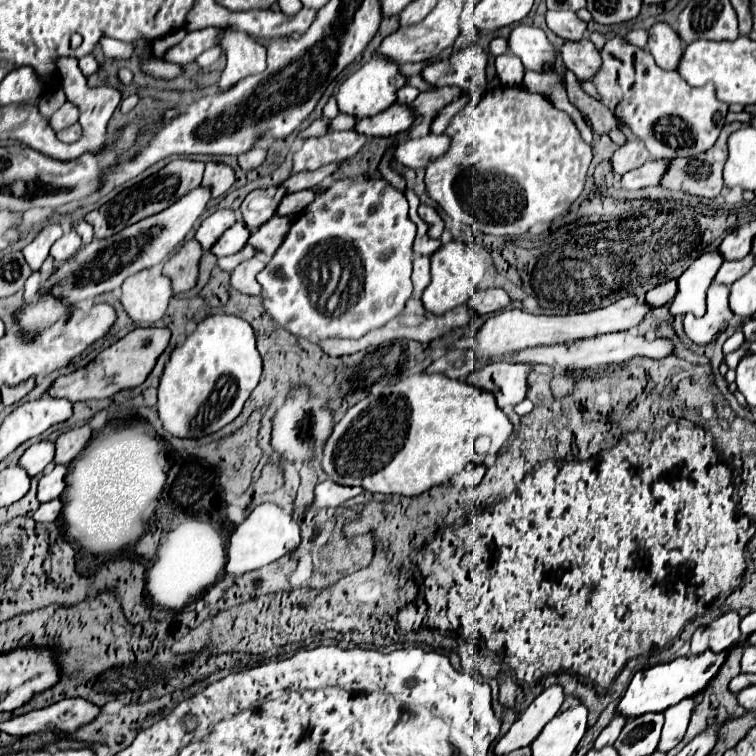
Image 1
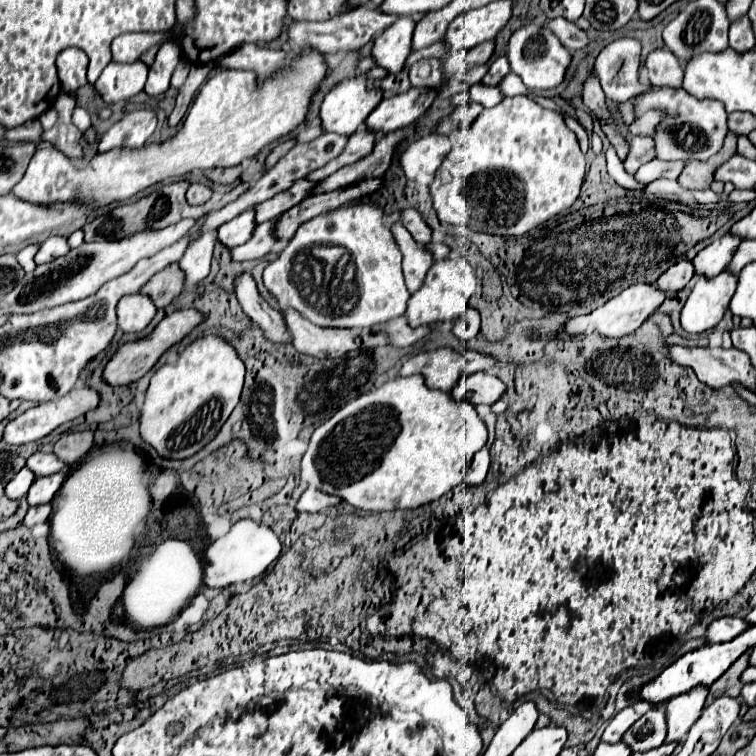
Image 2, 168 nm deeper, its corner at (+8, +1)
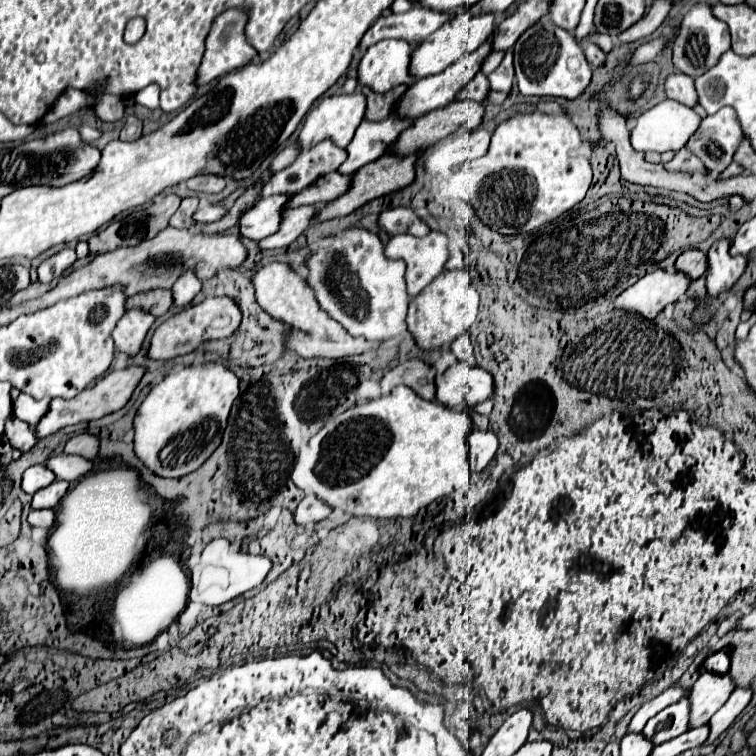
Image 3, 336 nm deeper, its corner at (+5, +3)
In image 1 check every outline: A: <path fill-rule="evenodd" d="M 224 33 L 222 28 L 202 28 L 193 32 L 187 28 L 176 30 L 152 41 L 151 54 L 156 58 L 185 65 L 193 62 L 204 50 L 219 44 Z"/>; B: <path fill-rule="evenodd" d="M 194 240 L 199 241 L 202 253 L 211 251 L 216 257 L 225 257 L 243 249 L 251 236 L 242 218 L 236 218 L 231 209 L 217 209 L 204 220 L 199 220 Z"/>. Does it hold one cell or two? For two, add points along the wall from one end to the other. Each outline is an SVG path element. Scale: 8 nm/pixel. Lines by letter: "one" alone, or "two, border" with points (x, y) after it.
A: two, border (187, 31), (182, 39), (164, 55), (163, 59)
B: two, border (237, 218), (218, 238), (210, 250)

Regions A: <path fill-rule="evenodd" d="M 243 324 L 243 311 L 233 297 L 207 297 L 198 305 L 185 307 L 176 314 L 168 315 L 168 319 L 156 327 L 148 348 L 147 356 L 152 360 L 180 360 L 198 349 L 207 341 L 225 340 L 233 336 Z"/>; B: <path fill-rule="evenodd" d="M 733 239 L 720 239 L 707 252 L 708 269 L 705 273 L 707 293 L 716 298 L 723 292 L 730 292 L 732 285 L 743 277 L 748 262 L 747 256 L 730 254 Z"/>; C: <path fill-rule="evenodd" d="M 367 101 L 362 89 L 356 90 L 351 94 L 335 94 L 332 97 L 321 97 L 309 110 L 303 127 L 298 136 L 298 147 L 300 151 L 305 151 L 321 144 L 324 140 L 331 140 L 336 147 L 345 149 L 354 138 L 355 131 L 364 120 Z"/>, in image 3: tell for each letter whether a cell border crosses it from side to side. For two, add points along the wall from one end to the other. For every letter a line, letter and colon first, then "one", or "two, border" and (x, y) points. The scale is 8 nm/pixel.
A: one
B: one
C: one

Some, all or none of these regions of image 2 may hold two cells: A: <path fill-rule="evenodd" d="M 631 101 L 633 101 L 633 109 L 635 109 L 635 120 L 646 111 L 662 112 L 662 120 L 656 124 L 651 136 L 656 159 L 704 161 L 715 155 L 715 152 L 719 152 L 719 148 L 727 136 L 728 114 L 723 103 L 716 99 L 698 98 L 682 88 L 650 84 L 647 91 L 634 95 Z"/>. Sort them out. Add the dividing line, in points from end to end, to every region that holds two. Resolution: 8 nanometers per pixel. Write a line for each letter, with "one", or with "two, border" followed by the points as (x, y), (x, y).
A: one

